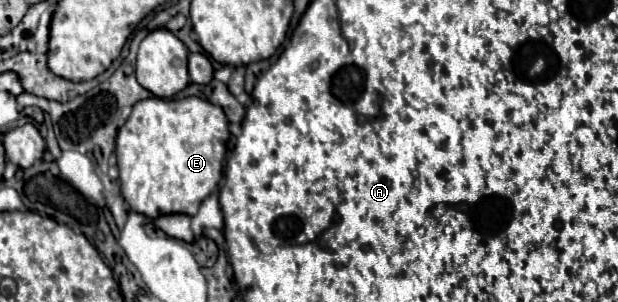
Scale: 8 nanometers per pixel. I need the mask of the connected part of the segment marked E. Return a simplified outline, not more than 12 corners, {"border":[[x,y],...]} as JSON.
{"border":[[202,98],[140,100],[118,184],[152,220],[194,216],[230,138]]}

